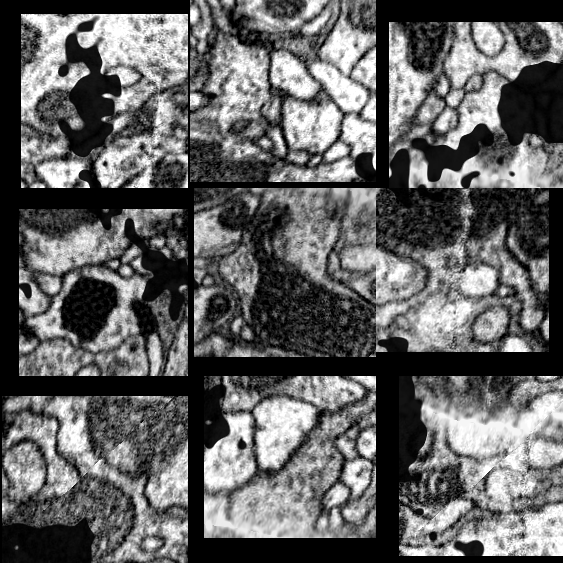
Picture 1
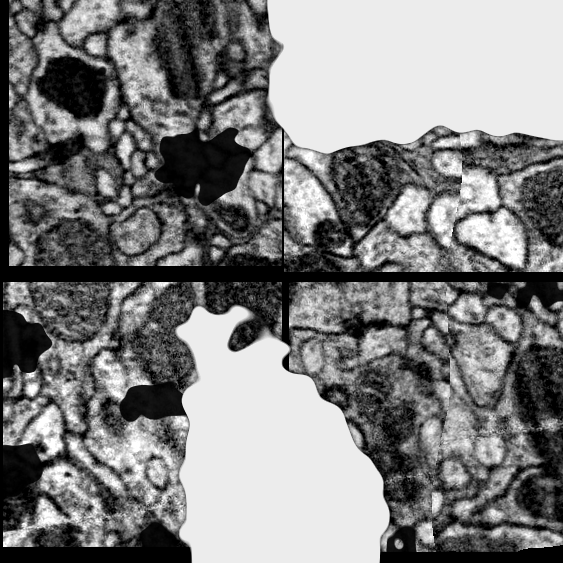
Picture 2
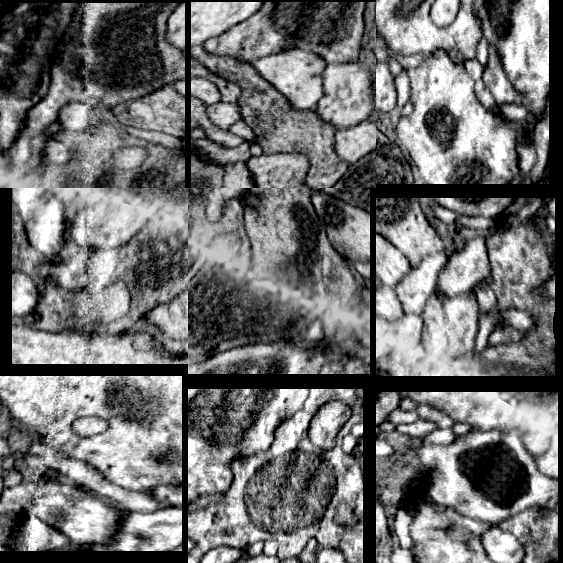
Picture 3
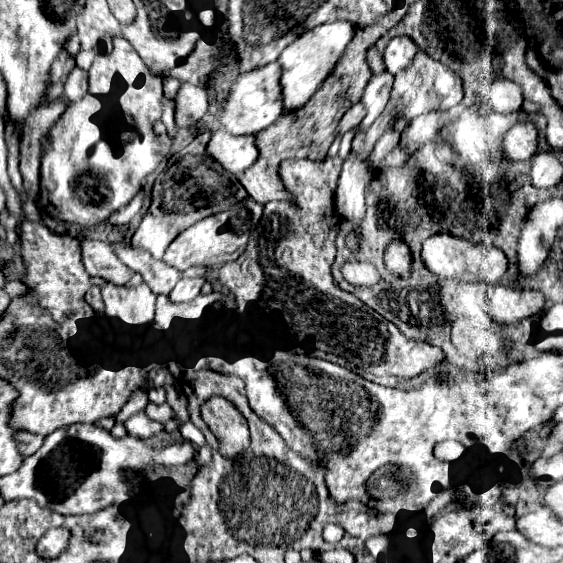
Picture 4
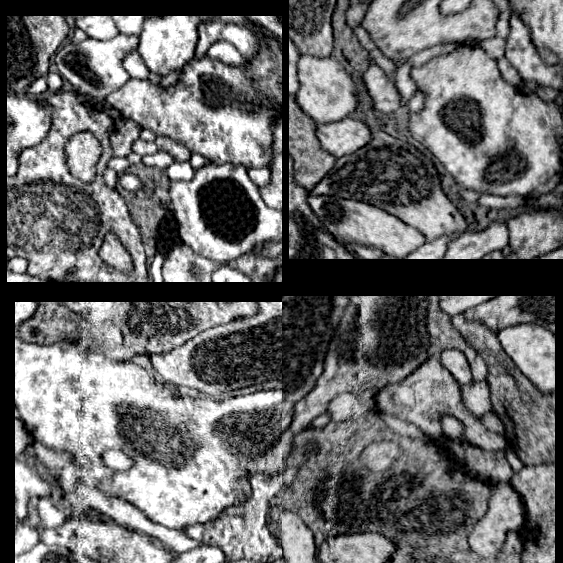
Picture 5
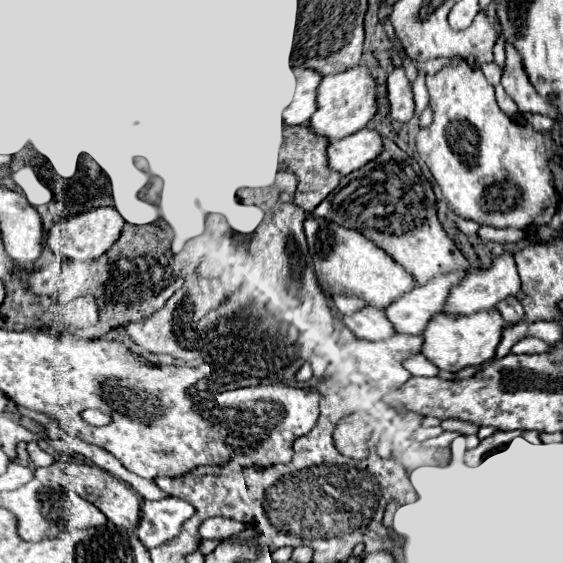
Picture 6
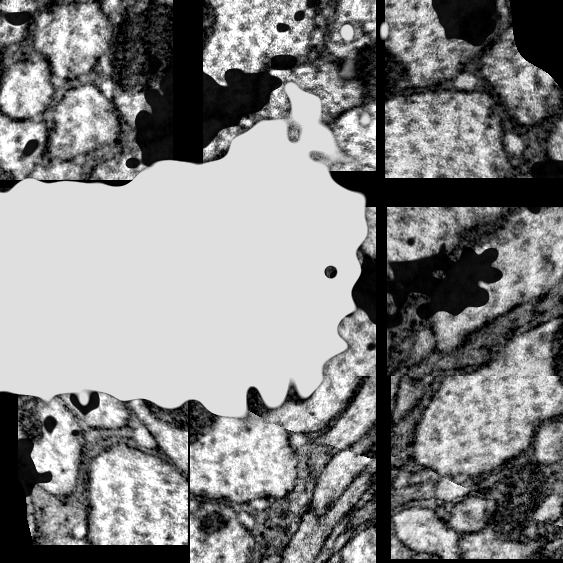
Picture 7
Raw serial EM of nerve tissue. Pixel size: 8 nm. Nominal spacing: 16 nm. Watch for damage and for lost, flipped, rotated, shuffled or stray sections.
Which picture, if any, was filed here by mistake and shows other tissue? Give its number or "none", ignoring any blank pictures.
7

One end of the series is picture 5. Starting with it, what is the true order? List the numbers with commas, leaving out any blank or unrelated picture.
5, 6, 3, 2, 1, 4

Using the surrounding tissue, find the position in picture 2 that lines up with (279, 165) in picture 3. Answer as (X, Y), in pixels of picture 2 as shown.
(395, 292)

